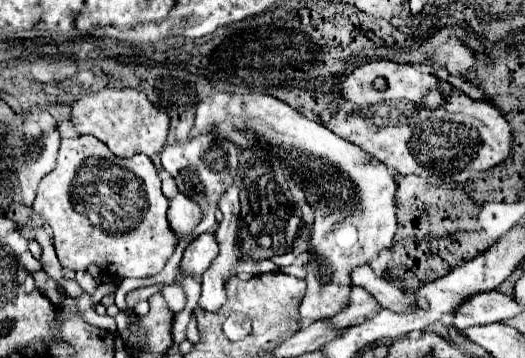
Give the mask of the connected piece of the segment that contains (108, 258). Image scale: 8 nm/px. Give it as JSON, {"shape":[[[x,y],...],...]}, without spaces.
{"shape":[[[80,136],[60,142],[58,166],[42,178],[32,208],[42,214],[46,224],[52,228],[54,250],[60,264],[74,272],[96,264],[104,270],[104,274],[110,274],[116,280],[126,276],[154,276],[162,270],[176,246],[176,236],[166,220],[166,198],[160,190],[160,176],[150,158],[146,154],[118,158],[94,136]]]}

